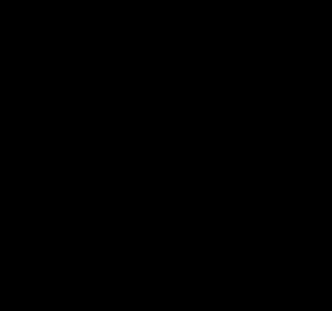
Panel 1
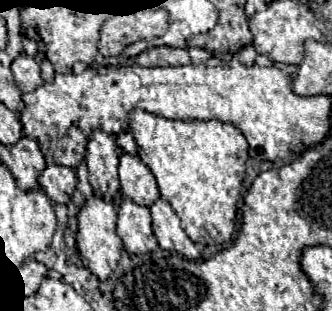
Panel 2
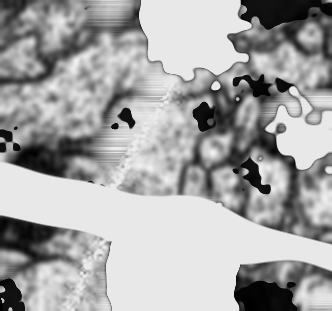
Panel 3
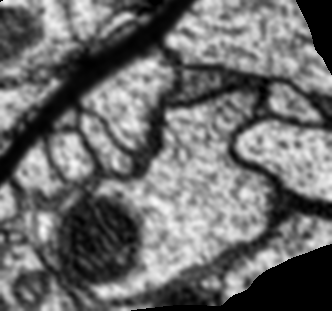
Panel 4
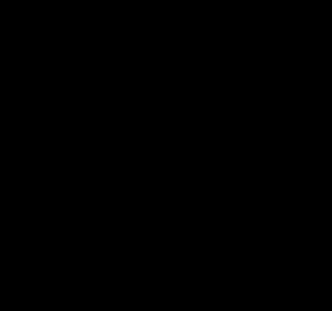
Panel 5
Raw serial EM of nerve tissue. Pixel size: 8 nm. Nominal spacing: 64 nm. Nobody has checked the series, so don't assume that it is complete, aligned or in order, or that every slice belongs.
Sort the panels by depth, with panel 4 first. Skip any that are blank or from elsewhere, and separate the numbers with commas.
4, 3, 2

